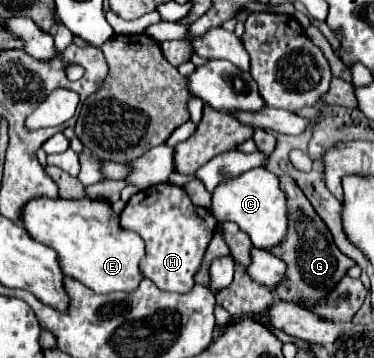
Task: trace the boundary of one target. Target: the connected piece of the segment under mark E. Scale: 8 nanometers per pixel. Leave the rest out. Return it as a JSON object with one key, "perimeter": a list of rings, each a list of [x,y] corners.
{"perimeter":[[[32,198],[32,202],[26,202],[22,214],[20,214],[22,226],[28,230],[30,238],[46,244],[56,250],[60,270],[64,270],[64,276],[72,276],[90,290],[98,294],[108,294],[108,292],[132,292],[138,288],[140,280],[144,278],[140,272],[140,260],[146,256],[144,252],[144,242],[140,236],[132,230],[124,230],[120,226],[118,214],[110,208],[108,202],[104,200],[66,200],[66,198]]]}

